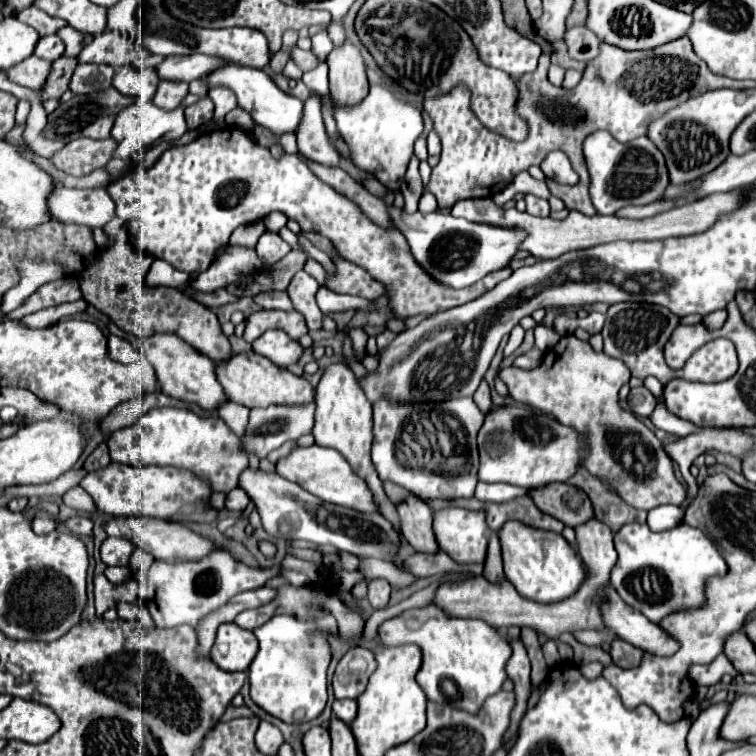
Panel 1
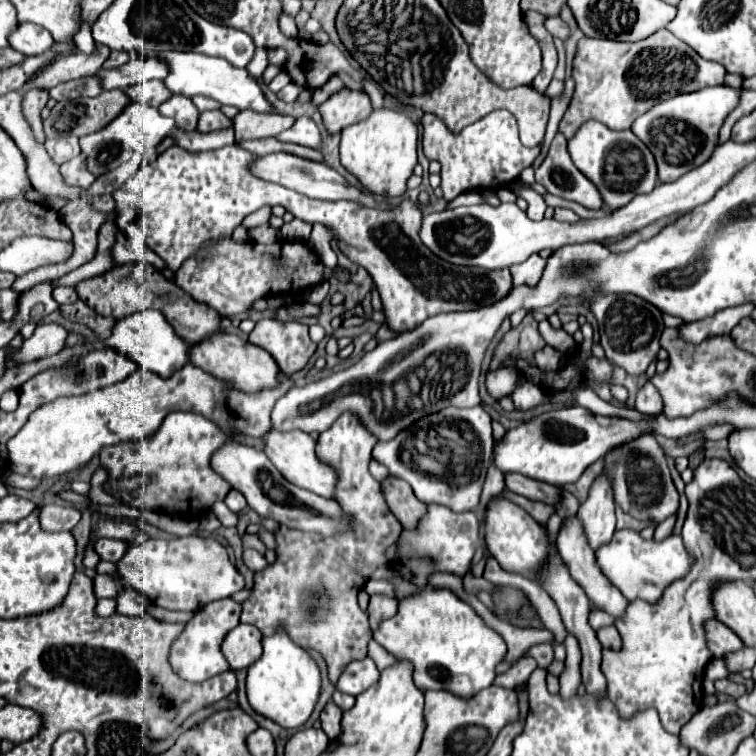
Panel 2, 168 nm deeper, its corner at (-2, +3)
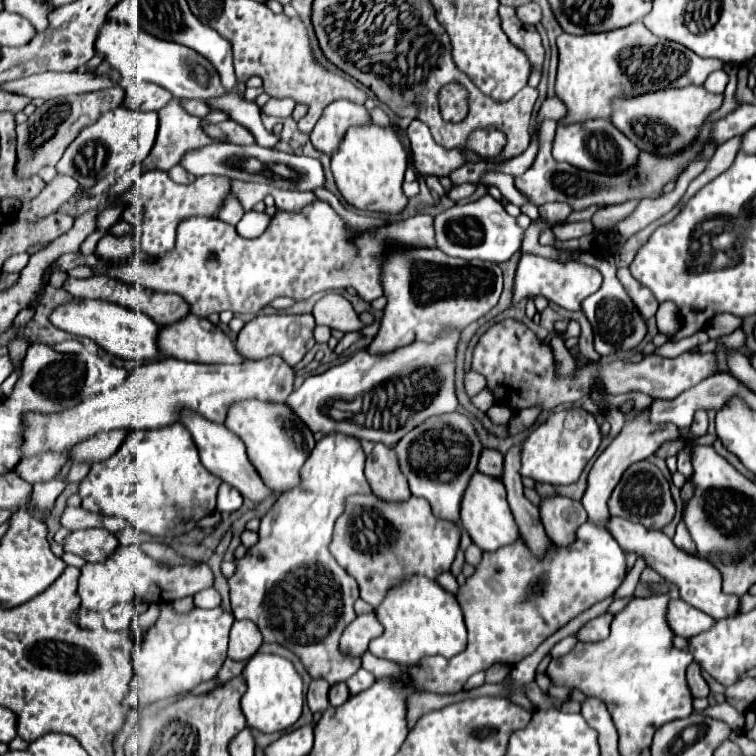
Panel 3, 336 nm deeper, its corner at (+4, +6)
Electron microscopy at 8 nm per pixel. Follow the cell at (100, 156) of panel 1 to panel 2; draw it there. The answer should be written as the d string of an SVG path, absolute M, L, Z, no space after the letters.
M82 153L76 159L70 159L68 163L60 165L60 175L66 185L82 189L88 189L96 179L94 175L90 175L90 171L86 171L86 157Z

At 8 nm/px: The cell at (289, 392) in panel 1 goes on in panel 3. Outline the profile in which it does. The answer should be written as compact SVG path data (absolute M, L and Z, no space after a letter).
M188 314L186 320L172 324L170 328L162 328L158 334L158 348L162 356L172 356L178 360L200 362L200 364L242 364L246 358L236 350L234 342L210 320Z

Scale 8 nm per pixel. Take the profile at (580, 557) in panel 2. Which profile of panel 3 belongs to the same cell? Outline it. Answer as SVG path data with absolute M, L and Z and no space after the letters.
M566 496L544 498L540 502L540 518L556 546L566 548L576 538L576 530L580 524L588 520L588 514L582 508L582 502L576 502Z

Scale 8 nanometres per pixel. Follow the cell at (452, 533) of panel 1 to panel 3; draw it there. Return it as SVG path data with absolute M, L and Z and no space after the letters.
M374 494L346 500L346 510L336 522L330 544L332 556L358 580L360 598L372 608L378 608L384 594L410 576L424 574L434 580L438 574L450 572L458 548L458 524L436 518L424 498L412 496L406 502L384 502Z

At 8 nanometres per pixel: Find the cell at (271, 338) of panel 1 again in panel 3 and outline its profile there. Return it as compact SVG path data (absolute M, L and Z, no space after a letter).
M260 314L252 318L238 334L236 348L248 360L262 360L268 356L280 356L288 366L296 366L304 354L314 346L314 316L312 314Z

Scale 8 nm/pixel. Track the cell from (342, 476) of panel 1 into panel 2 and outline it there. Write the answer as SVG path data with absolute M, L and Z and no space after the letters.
M270 429L264 437L264 453L266 457L272 461L272 465L282 473L282 477L288 483L294 483L296 487L302 487L306 491L314 491L316 495L322 497L332 497L334 495L334 485L336 485L336 473L332 467L320 463L320 459L316 459L314 447L316 441L304 433L304 431L276 431Z

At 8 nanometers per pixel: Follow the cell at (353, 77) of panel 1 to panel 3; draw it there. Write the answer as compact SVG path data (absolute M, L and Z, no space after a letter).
M336 100L324 108L320 120L316 122L310 140L324 154L334 154L342 136L350 126L368 124L370 116L364 106L356 106L350 100Z

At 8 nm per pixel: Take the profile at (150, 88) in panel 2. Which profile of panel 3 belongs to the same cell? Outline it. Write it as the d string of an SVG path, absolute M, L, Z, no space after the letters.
M134 82L126 88L126 98L124 106L132 110L142 110L142 112L158 112L172 100L172 94L164 90L162 86L156 86L152 82Z

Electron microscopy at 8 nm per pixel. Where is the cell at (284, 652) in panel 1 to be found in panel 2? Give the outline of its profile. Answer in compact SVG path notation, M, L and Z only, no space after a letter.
M276 633L272 637L262 639L264 653L262 657L250 665L246 677L246 693L252 709L278 723L284 729L296 729L304 725L318 701L320 695L320 671L314 659L298 645L290 641L286 633Z

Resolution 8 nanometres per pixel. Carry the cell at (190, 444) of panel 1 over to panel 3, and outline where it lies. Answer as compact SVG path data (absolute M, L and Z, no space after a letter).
M176 422L172 426L158 428L158 430L130 432L114 456L92 464L88 476L80 482L80 498L82 498L82 508L86 510L92 510L96 514L106 514L106 516L120 516L127 521L127 526L115 533L120 545L127 546L156 540L171 546L180 544L177 540L190 532L200 518L216 510L216 492L220 484L222 480L212 476L200 464L196 444L190 432L184 430L180 422Z

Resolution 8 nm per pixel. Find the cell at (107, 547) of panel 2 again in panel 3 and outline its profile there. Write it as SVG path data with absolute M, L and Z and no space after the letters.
M104 528L76 530L68 536L64 550L78 554L88 562L102 562L118 548L118 538Z

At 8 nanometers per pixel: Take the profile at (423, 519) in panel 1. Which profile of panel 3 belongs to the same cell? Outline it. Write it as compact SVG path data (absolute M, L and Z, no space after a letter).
M376 444L372 454L366 458L366 478L380 500L404 502L412 496L408 482L398 468L394 450L384 444Z

